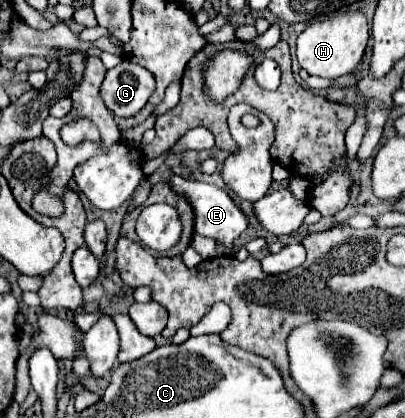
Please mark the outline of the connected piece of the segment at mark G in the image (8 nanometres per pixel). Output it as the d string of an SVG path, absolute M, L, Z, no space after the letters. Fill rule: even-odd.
M123 60L119 66L107 70L99 88L101 100L115 116L135 116L155 92L155 76L143 66Z

